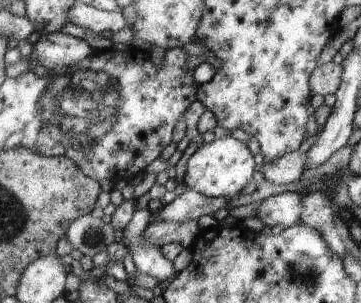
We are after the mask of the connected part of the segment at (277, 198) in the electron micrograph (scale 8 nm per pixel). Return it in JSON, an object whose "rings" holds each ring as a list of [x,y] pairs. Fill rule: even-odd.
{"rings":[[[285,192],[260,201],[257,218],[271,229],[280,227],[286,230],[294,223],[301,223],[301,216],[302,195]]]}

